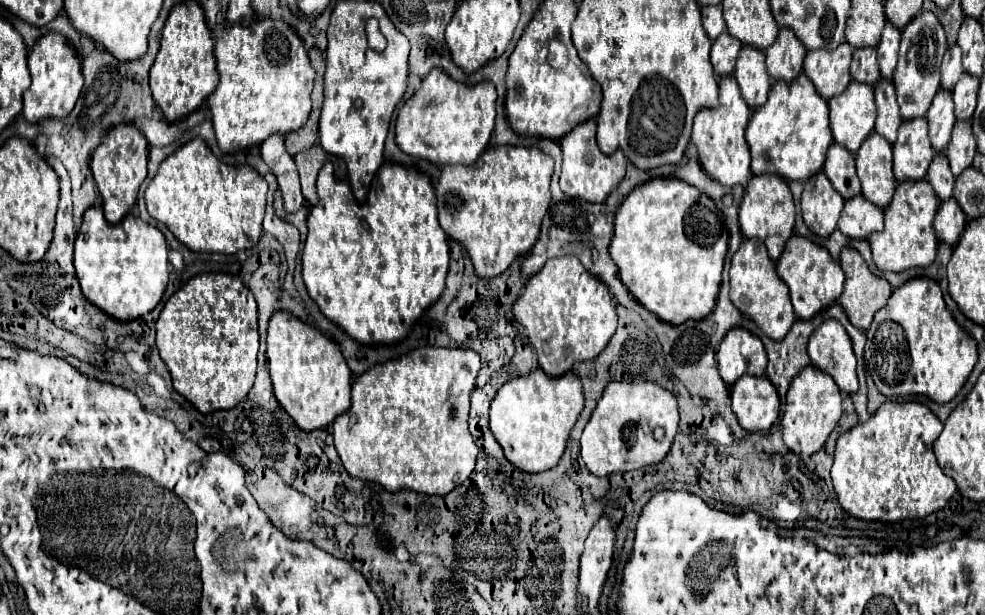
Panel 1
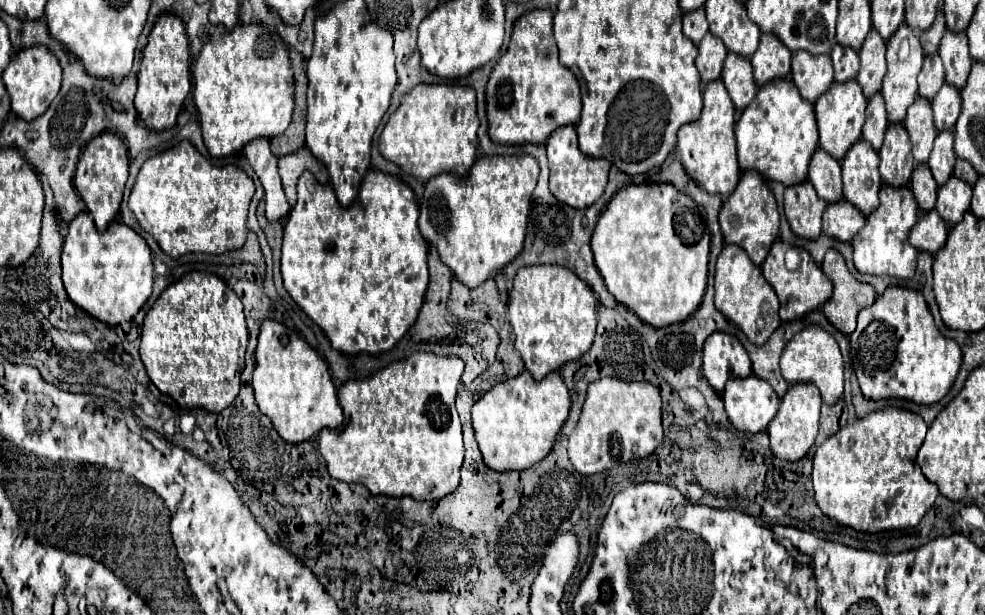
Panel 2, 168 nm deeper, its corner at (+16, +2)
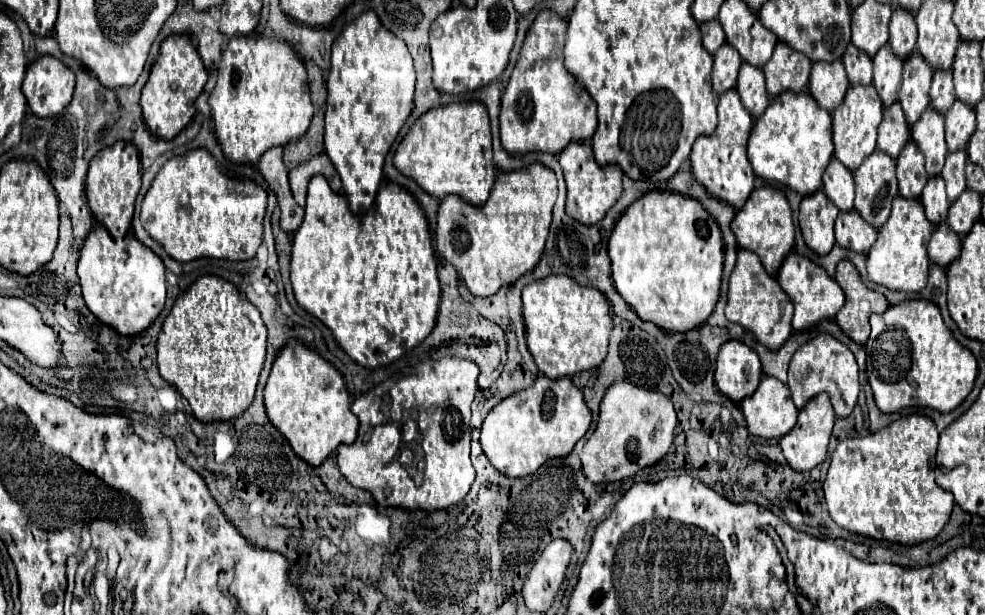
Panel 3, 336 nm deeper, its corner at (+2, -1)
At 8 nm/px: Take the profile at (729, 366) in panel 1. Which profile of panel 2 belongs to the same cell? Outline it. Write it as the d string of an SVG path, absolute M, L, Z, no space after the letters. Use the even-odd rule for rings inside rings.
M712 333L704 343L702 373L720 393L728 379L748 377L752 373L752 363L746 349L734 335Z

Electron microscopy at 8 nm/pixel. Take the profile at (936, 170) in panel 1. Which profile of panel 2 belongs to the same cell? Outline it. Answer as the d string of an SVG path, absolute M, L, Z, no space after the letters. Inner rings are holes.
M918 165L912 171L912 179L910 179L910 189L916 197L916 203L920 205L922 211L930 211L934 209L936 203L936 181L932 177L932 171L928 169L928 165Z

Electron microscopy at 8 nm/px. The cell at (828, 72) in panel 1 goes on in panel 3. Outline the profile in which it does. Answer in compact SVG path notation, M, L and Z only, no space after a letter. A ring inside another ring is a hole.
M840 60L834 62L816 62L810 72L808 92L814 96L820 108L834 112L838 104L842 104L844 94L848 90L848 78L844 72L844 64Z

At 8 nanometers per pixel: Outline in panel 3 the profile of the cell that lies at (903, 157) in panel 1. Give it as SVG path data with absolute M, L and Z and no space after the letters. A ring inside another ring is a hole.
M908 142L900 152L896 164L900 194L904 198L920 198L920 192L928 180L928 174L924 170L924 154L914 146L914 142Z

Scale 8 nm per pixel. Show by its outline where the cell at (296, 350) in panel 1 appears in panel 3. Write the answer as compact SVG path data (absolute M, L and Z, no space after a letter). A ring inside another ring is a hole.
M296 340L288 342L278 354L264 388L264 404L270 422L310 466L320 466L340 444L352 444L356 440L358 418L350 410L350 399L352 396L340 372Z

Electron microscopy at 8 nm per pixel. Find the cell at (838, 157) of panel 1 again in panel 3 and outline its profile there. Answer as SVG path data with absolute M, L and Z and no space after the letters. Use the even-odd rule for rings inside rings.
M832 158L826 172L824 172L824 186L828 200L832 200L842 212L848 212L854 208L854 180L852 172L846 170L846 166Z

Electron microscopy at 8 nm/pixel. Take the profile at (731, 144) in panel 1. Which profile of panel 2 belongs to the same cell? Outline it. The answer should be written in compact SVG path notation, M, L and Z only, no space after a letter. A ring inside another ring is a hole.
M720 79L706 85L704 109L700 119L680 127L678 151L680 151L686 173L698 185L702 185L708 193L718 193L722 197L728 197L734 191L740 179L740 167L736 159L736 141L734 141L734 105Z

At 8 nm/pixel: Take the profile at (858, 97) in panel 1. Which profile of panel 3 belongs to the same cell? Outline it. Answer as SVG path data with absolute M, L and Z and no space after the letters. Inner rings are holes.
M850 86L844 102L832 112L832 132L834 132L834 156L848 168L856 170L864 158L876 150L876 130L882 120L882 102L874 86Z

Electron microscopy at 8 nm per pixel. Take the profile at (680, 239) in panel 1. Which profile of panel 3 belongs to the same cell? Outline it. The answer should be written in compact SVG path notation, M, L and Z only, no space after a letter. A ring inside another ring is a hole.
M648 192L626 208L614 226L608 242L612 260L612 280L618 294L632 306L632 310L646 322L656 324L666 332L688 332L706 322L720 296L724 244L714 218L702 204L690 196L676 192Z

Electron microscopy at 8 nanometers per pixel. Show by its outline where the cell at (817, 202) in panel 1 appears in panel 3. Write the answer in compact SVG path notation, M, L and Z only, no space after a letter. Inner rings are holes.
M818 190L810 196L804 196L800 204L800 230L804 242L816 254L826 254L834 246L834 222L838 216L838 208L828 200L828 196Z

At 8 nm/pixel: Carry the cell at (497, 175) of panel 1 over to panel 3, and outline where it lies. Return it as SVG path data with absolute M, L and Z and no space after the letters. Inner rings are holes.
M534 162L532 166L518 172L500 172L496 176L488 202L482 206L472 206L460 200L458 196L448 196L440 202L438 208L436 252L456 268L460 280L466 284L470 294L492 296L502 286L510 286L520 276L532 272L534 266L538 264L548 238L548 230L552 222L552 206L556 202L556 196L558 196L556 176L548 166L540 162Z

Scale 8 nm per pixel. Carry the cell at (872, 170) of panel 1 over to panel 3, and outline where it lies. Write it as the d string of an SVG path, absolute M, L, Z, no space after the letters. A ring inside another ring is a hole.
M876 150L854 170L854 182L854 208L870 226L880 228L890 218L892 200L898 196L896 162Z

